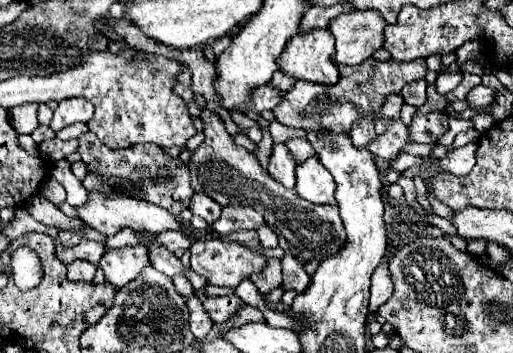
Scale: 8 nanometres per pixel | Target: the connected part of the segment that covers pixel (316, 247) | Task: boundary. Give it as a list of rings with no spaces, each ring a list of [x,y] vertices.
[[[195,94],[195,102],[201,110],[201,122],[203,122],[203,144],[191,154],[191,162],[187,164],[191,170],[191,184],[195,192],[205,192],[211,196],[217,204],[249,204],[257,208],[257,212],[263,214],[265,220],[269,220],[279,234],[291,244],[299,248],[301,260],[321,260],[321,256],[331,256],[339,250],[339,214],[337,204],[309,204],[297,196],[295,190],[283,188],[279,182],[275,182],[269,172],[265,172],[255,158],[255,154],[247,152],[245,148],[237,146],[233,138],[227,134],[221,118],[205,108],[207,100],[199,94]]]

